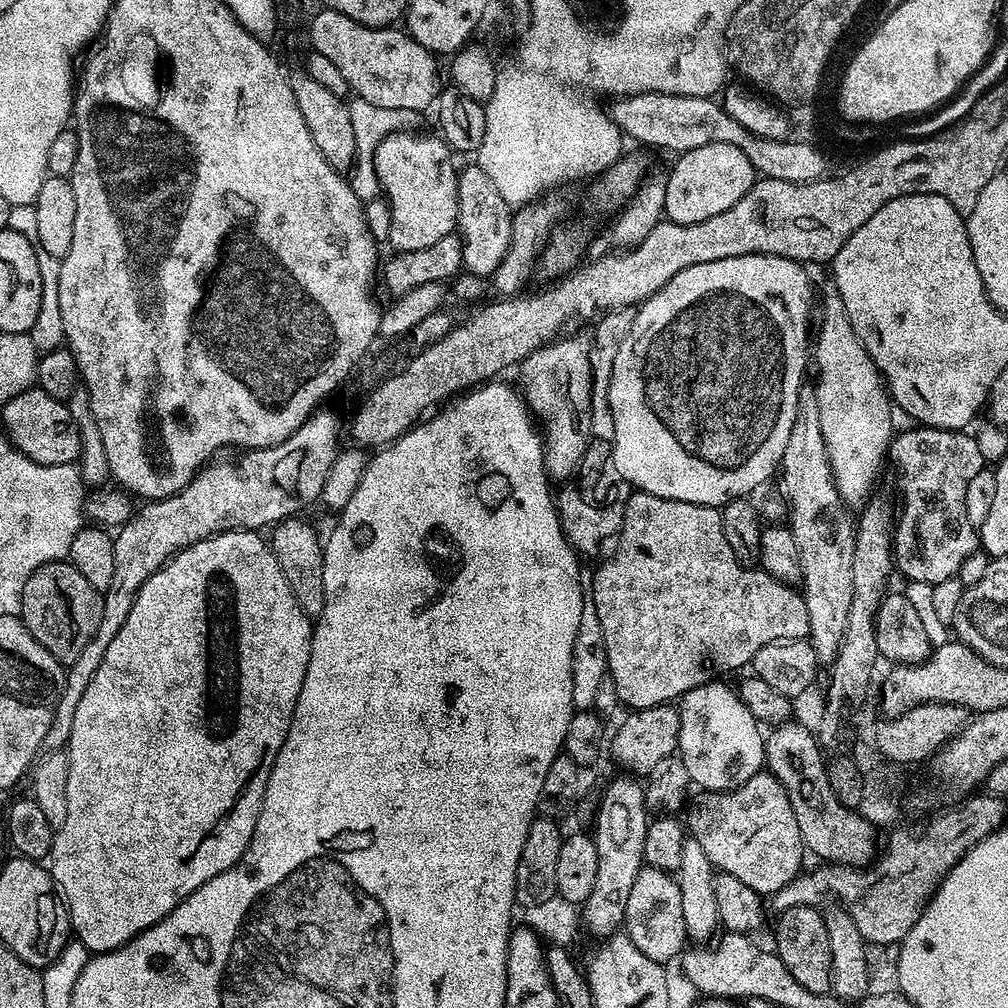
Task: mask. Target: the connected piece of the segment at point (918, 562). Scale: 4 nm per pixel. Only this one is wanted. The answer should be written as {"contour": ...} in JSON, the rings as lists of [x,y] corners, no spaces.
{"contour":[[[917,426],[910,431],[897,433],[889,445],[889,459],[898,463],[900,474],[900,492],[902,494],[902,510],[898,512],[896,530],[893,533],[893,559],[897,571],[900,571],[907,577],[906,580],[911,583],[934,585],[938,582],[945,581],[946,578],[952,577],[959,573],[962,562],[979,549],[979,531],[970,522],[966,511],[966,489],[969,485],[970,478],[974,478],[978,471],[985,467],[986,461],[984,455],[978,447],[975,437],[968,432],[957,429],[944,428],[925,428]]]}

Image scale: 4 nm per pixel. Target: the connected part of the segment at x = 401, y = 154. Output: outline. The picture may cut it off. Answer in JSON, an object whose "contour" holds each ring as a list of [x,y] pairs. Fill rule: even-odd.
{"contour":[[[420,130],[396,132],[377,147],[373,164],[383,195],[392,215],[387,243],[393,244],[396,252],[426,250],[442,238],[453,235],[458,228],[458,168],[452,165],[454,153],[448,144],[436,134],[423,136]]]}

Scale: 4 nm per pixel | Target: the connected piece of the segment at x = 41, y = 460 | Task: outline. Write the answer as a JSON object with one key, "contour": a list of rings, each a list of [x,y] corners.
{"contour":[[[37,386],[23,392],[9,404],[3,405],[2,412],[4,412],[3,431],[8,433],[8,438],[14,447],[22,454],[26,454],[26,458],[39,464],[76,464],[79,461],[80,430],[65,401],[50,398],[50,394],[46,394]]]}

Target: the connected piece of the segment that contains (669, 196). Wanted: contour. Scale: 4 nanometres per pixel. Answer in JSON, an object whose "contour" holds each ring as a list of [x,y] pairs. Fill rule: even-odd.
{"contour":[[[726,142],[698,146],[689,152],[679,153],[675,160],[676,165],[667,169],[664,215],[676,224],[706,222],[706,218],[714,218],[714,214],[730,210],[730,206],[747,194],[758,179],[750,158],[746,158],[738,146]]]}

